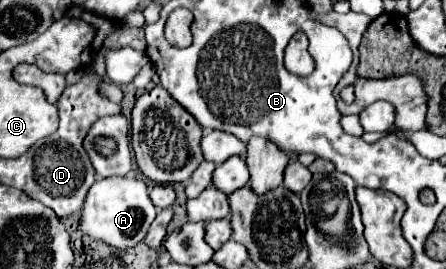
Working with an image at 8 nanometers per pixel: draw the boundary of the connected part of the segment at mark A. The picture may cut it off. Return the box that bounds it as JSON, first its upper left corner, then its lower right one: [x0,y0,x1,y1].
[78,177,156,249]

